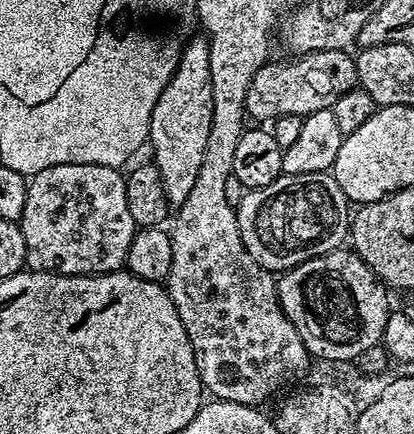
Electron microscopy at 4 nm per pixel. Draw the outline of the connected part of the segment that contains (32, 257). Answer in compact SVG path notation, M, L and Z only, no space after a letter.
M62 163L58 167L46 167L46 171L31 174L26 191L26 207L22 211L19 222L20 230L26 243L24 256L27 268L37 273L61 273L67 277L87 277L101 273L114 273L125 268L130 251L130 243L134 239L138 226L134 223L134 215L130 215L130 206L126 203L126 177L120 169L111 169L90 163Z

